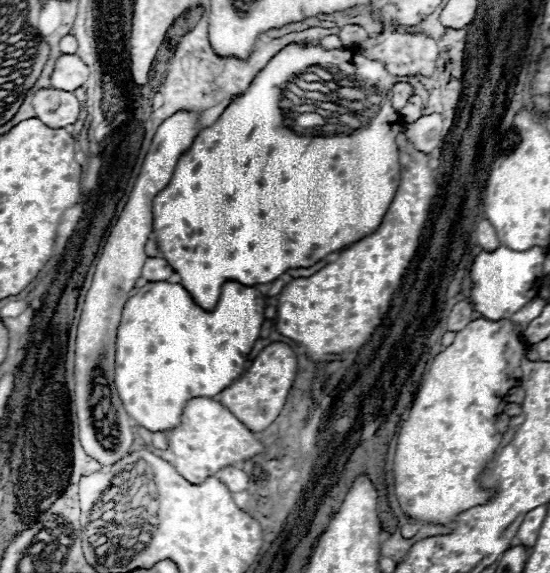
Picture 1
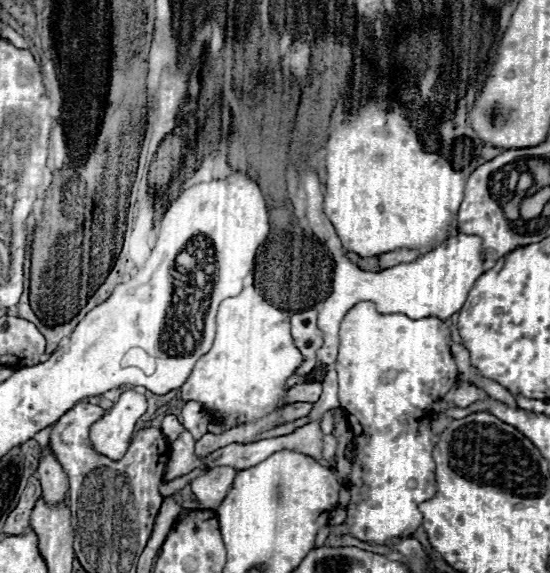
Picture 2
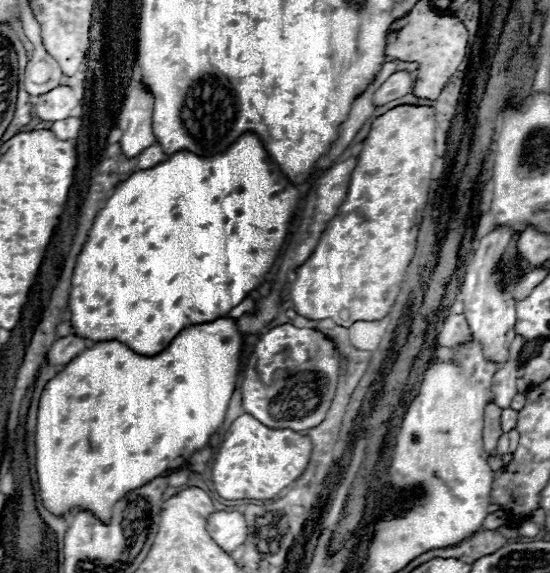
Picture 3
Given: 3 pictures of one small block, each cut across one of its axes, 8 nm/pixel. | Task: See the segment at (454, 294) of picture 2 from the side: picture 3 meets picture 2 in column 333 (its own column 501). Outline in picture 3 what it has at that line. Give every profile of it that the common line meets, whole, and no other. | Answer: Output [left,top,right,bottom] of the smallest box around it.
[462,226,516,364]

